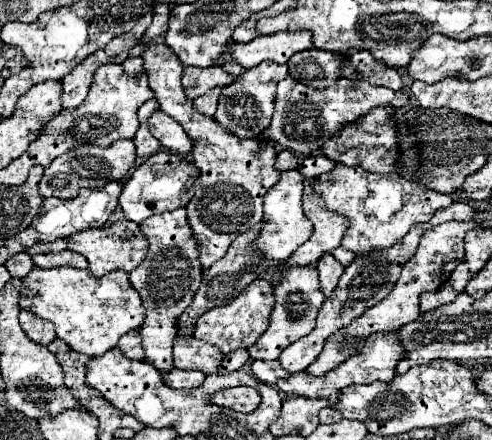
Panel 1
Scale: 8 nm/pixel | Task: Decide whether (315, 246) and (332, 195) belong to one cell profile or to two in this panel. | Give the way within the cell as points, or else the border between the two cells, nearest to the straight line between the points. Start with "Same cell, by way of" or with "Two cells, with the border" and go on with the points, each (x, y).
Two cells, with the border (314, 188), (314, 193), (317, 193), (318, 197), (322, 198), (322, 201), (329, 210), (344, 214), (346, 217)

